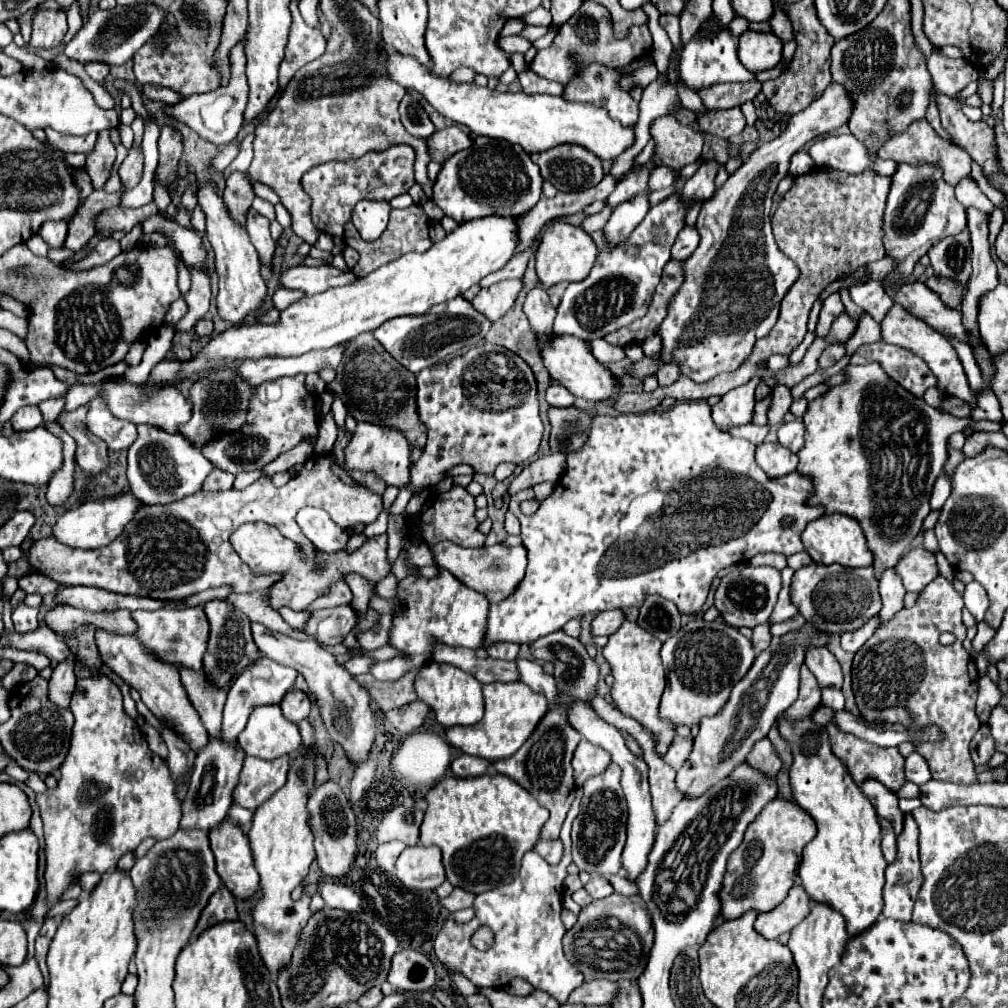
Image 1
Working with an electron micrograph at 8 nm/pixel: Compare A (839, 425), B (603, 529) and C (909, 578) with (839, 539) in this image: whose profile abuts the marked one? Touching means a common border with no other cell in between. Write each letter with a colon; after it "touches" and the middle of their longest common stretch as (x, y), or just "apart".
A: touches (860, 527)
B: touches (805, 527)
C: apart

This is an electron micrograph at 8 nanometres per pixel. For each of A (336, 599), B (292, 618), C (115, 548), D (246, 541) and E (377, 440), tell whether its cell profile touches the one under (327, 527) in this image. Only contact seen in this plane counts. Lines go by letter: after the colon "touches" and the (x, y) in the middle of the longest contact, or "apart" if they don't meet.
A: apart
B: apart
C: touches (322, 509)
D: touches (329, 551)
E: apart

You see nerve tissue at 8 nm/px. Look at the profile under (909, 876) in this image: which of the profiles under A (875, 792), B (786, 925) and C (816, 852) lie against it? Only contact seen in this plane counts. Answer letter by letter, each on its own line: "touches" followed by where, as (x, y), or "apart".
A: touches (903, 826)
B: apart
C: touches (883, 889)

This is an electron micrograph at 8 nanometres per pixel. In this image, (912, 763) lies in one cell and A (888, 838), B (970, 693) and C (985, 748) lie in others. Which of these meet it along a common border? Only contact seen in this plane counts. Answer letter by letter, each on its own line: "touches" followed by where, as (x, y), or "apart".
A: apart
B: touches (926, 761)
C: apart

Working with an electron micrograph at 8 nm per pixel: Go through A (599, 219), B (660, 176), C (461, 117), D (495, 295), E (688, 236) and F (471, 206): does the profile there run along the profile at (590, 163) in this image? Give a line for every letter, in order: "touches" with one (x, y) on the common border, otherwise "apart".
A: apart
B: apart
C: touches (570, 144)
D: apart
E: apart
F: touches (537, 166)

